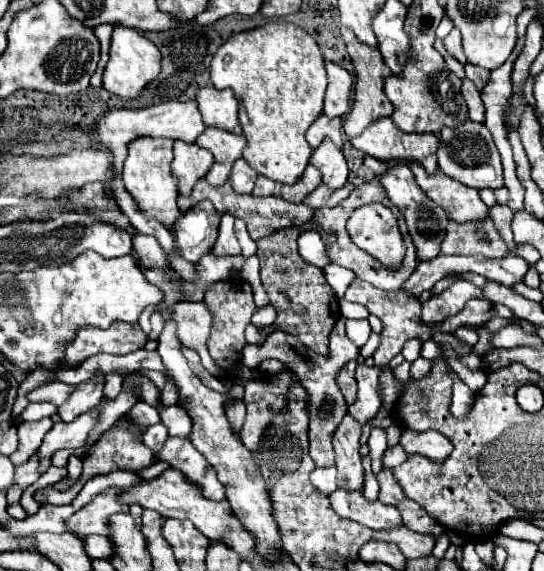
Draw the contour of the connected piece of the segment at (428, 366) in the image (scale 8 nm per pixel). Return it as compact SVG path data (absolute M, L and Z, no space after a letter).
M418 358L416 362L412 362L412 368L410 368L410 378L412 380L420 380L424 376L430 374L434 362L432 360L424 360L424 358Z

